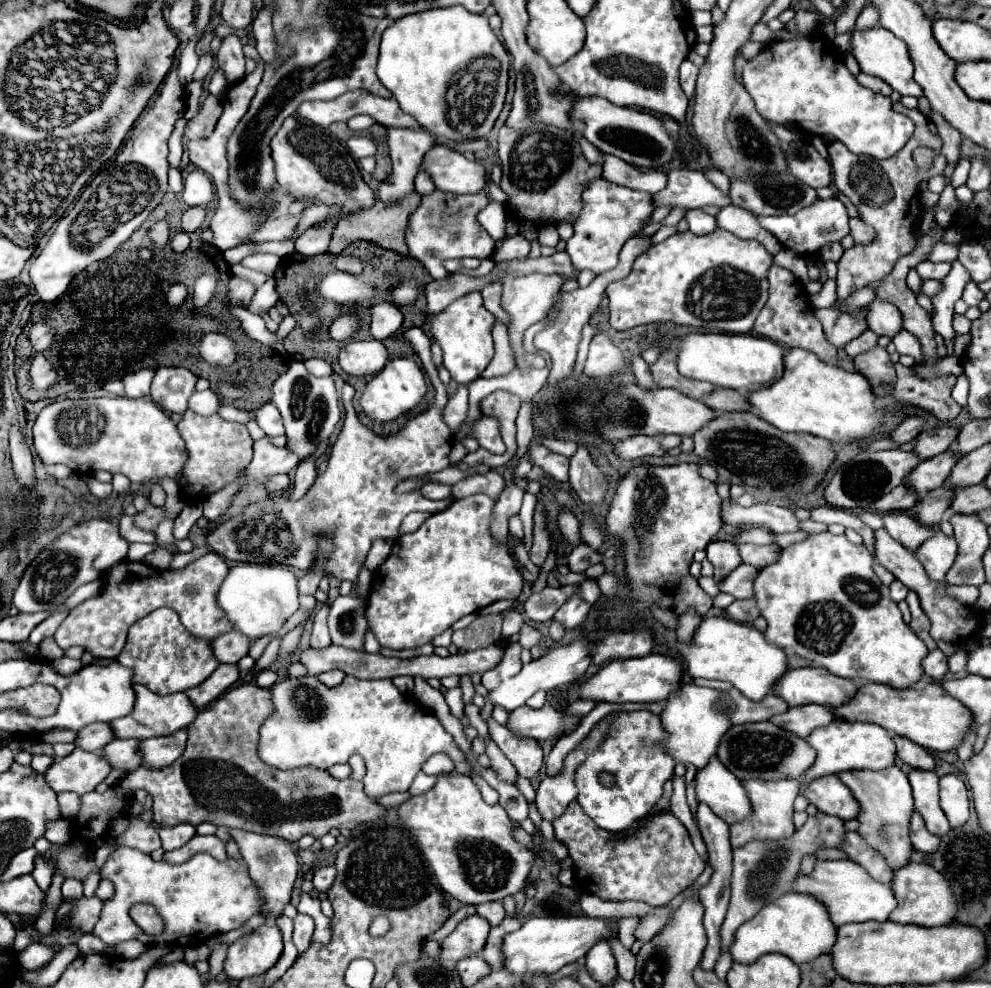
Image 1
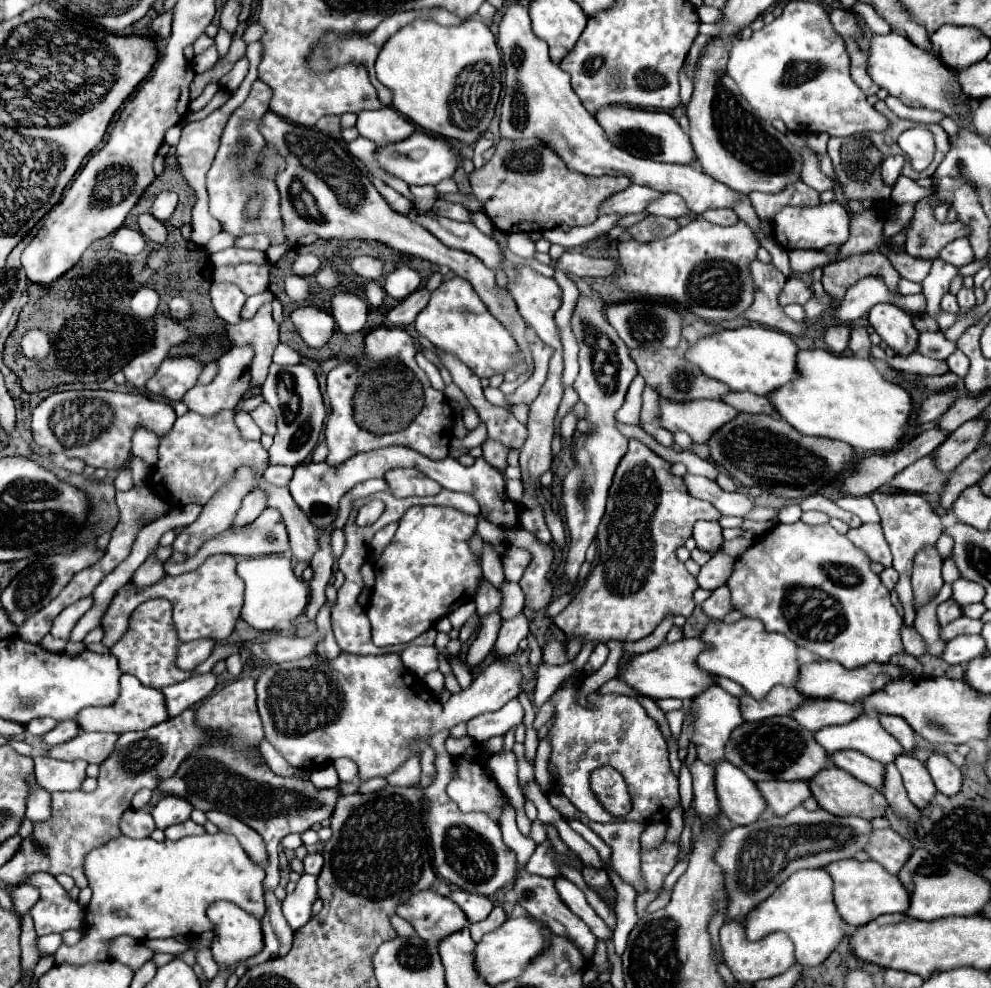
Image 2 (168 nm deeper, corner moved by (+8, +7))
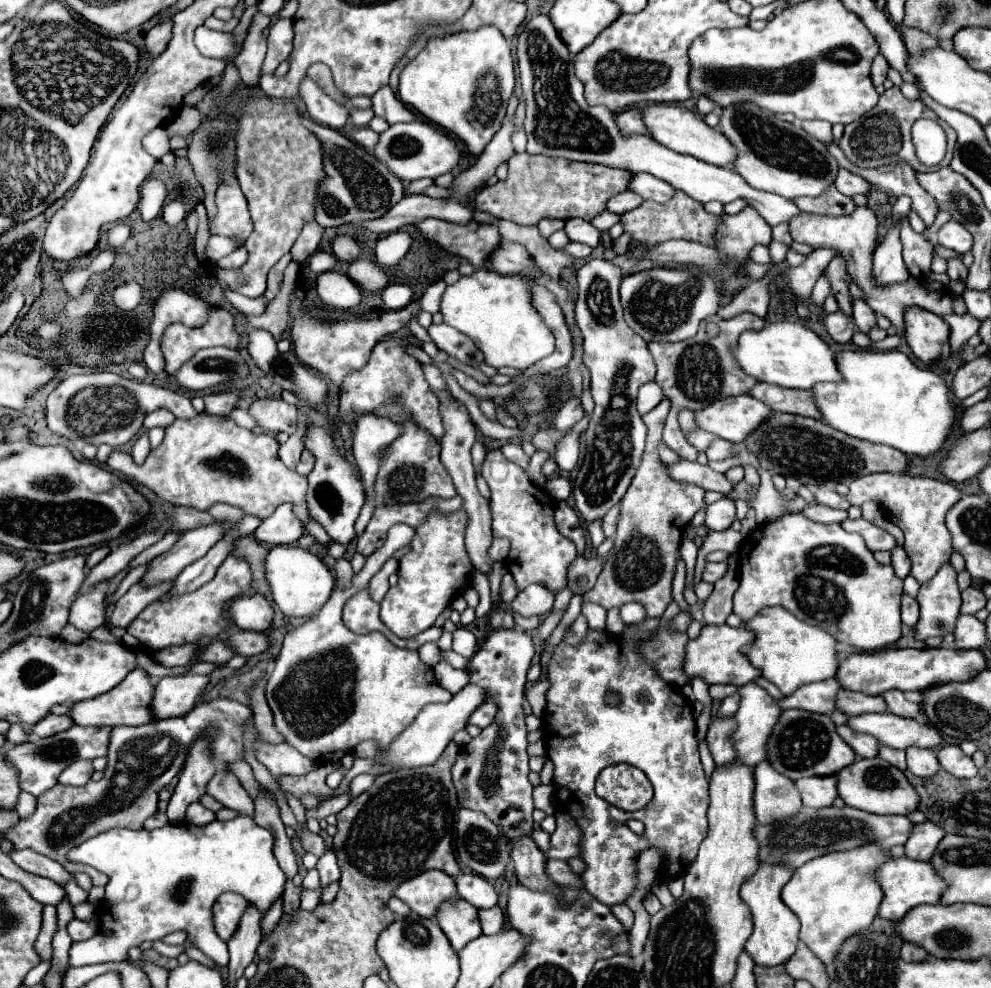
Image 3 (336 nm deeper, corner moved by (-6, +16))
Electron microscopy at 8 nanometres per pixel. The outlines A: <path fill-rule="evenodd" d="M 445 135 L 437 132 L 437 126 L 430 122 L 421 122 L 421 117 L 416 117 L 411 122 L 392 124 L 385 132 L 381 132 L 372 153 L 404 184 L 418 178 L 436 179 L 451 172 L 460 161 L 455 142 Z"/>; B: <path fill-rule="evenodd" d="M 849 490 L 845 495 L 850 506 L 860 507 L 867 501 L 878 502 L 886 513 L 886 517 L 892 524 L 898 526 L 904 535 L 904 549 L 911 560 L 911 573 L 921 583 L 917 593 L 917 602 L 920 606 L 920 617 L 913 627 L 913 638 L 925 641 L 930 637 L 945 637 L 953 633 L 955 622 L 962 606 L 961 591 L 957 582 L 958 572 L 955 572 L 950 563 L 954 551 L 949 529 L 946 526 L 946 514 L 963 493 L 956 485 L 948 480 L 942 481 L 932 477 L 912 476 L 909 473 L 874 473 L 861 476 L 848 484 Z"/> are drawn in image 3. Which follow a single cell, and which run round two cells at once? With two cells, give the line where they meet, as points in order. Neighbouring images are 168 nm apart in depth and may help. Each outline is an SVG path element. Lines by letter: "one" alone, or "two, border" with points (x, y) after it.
A: one
B: two, border (949, 562), (945, 562), (928, 580), (921, 583)

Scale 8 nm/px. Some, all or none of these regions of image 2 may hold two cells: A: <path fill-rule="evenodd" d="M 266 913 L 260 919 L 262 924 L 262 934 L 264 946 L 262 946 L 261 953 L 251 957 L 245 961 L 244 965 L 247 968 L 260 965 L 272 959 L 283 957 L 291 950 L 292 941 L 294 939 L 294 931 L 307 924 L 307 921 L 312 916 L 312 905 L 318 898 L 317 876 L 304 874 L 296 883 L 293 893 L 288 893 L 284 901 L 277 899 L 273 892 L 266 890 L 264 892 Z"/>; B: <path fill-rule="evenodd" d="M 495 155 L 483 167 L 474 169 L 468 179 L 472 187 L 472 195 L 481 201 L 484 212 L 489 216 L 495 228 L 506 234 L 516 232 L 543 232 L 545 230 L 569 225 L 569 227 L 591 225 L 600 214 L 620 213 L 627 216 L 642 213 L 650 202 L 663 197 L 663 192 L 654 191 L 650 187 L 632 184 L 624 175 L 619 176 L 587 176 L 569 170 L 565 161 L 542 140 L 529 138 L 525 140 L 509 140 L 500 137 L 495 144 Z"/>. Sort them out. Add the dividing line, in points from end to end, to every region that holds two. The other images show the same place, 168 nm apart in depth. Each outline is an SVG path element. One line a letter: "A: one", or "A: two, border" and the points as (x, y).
A: two, border (282, 901), (282, 915), (293, 932)
B: two, border (631, 184), (618, 192), (612, 193), (598, 207), (600, 213)

